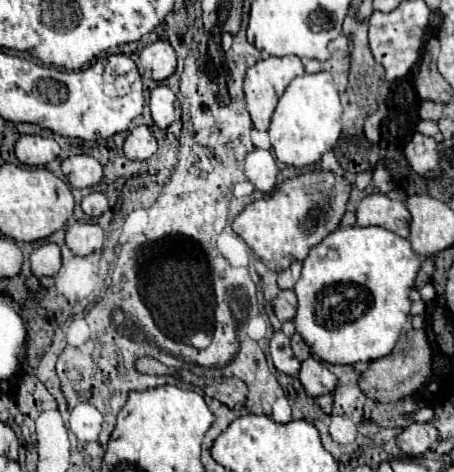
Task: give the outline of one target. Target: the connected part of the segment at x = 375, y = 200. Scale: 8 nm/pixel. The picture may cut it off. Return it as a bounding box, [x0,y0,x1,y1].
[356,193,410,237]

